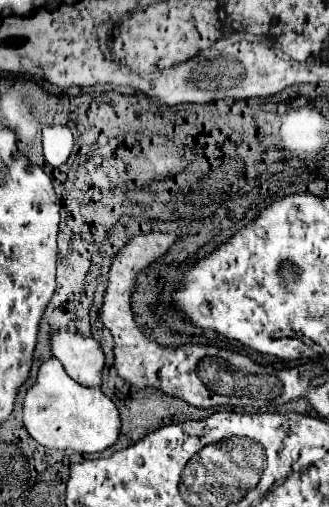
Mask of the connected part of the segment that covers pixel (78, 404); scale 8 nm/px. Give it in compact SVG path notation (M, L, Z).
M57 358L41 364L35 384L23 396L23 424L39 444L81 454L103 452L117 442L121 428L119 410L101 388L85 388L83 384L77 384L67 376Z

